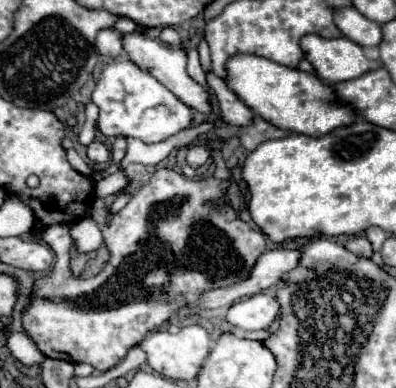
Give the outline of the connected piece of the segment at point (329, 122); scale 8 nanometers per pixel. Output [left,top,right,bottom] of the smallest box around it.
[226,55,356,137]

